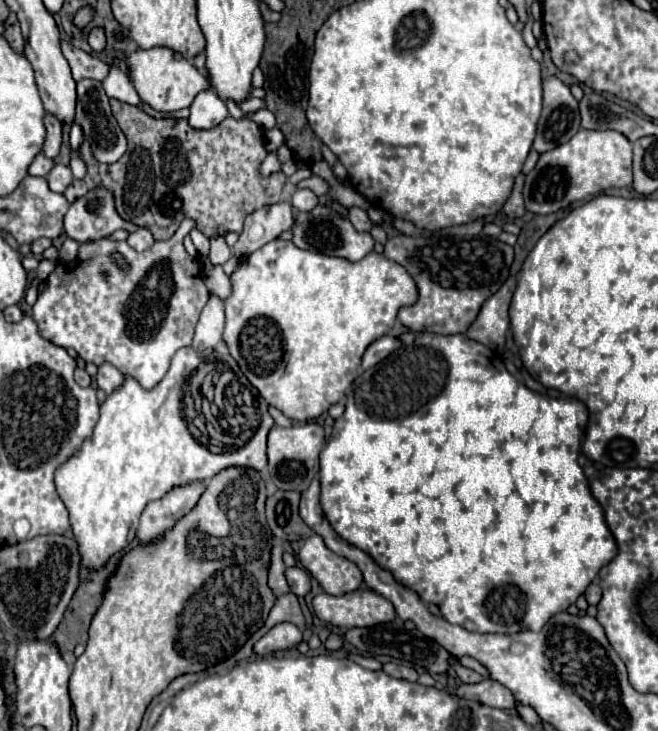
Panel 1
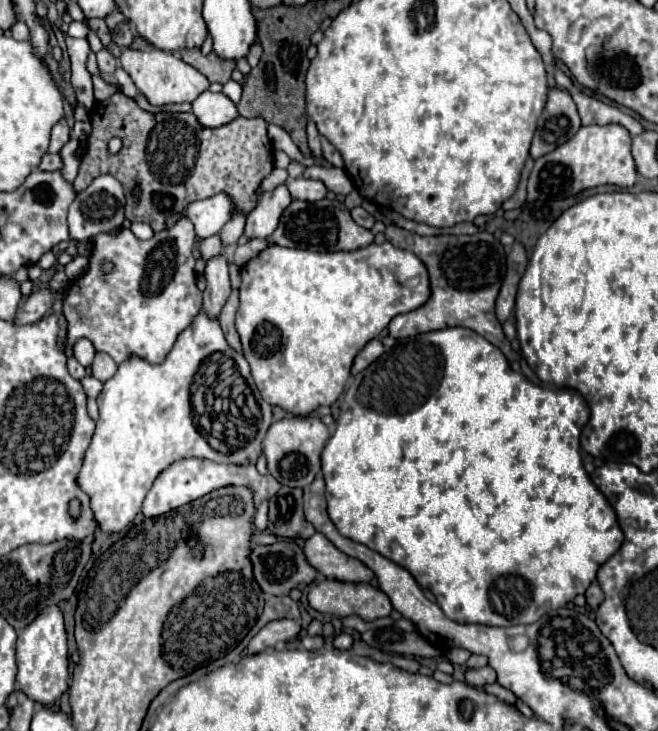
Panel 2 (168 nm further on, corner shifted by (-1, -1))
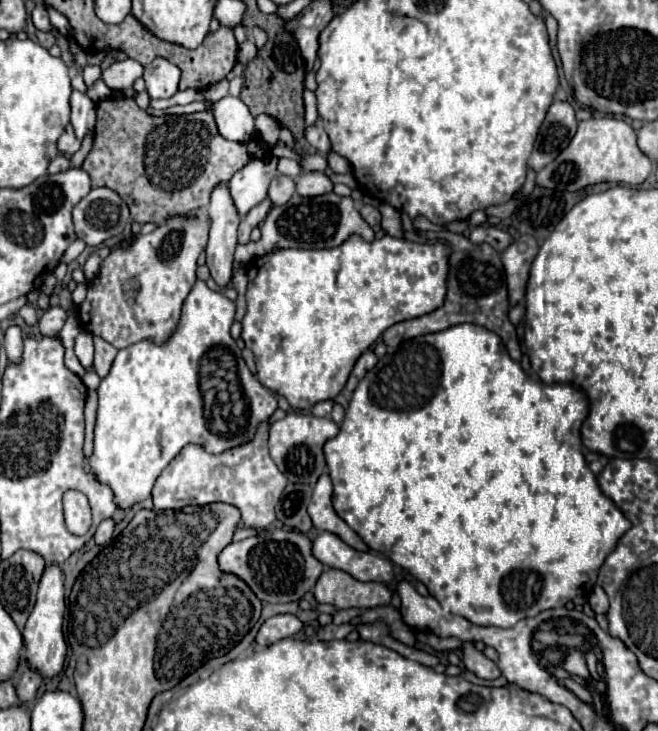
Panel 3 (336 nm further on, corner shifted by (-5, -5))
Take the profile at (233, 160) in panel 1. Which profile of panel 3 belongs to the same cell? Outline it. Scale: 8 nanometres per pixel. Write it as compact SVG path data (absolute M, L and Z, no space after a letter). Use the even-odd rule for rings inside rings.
M111 97L97 103L97 125L95 143L83 161L83 171L89 173L93 187L107 187L115 191L131 211L137 223L163 223L165 219L191 213L209 205L209 195L215 185L229 181L235 171L239 171L251 157L267 157L269 149L259 139L249 143L227 141L219 135L211 111L191 113L191 115L165 115L153 117L143 111L131 97Z

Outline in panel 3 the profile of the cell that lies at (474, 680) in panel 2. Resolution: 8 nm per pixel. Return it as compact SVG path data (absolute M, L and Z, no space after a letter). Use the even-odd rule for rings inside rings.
M471 641L463 643L463 663L469 671L483 679L497 679L501 675L499 667L491 659L487 659Z

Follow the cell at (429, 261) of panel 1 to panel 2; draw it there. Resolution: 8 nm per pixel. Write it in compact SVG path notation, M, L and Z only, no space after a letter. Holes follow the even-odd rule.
M389 225L385 237L391 245L415 253L429 273L431 297L425 305L405 315L397 315L389 323L389 335L403 339L413 337L417 333L429 333L437 329L447 329L453 325L465 325L475 333L481 333L487 341L493 341L507 359L513 359L511 345L503 335L501 323L495 317L495 299L501 289L501 281L507 269L507 257L503 245L491 233L475 233L475 235L435 235L435 237L421 237L417 233L405 231L397 225ZM413 239L413 243L411 243ZM435 249L443 249L445 253L435 253ZM459 293L459 295L457 295Z

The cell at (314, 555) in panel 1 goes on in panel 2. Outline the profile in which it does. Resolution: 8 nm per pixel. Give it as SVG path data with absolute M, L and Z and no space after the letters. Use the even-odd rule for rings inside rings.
M315 533L305 541L303 553L325 579L337 579L343 583L369 583L373 573L357 559L347 557L321 533Z

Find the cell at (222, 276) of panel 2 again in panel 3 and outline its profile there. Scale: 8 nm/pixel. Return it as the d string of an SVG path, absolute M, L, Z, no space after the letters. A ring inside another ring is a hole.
M221 183L211 193L209 203L209 243L207 243L207 267L217 285L225 287L233 273L233 253L237 247L239 213L233 205L227 183Z

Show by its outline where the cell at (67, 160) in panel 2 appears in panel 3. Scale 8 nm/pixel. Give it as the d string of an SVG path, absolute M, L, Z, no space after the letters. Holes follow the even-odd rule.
M73 91L71 95L71 125L75 127L77 137L83 138L94 130L96 124L96 104L83 93Z

